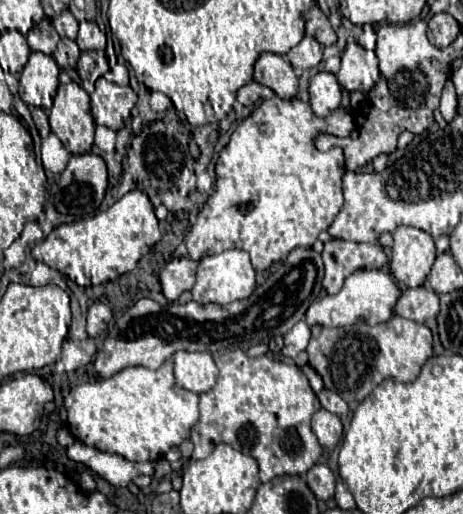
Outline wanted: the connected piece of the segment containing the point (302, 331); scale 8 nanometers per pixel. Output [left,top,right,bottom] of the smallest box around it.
[282,321,310,359]

